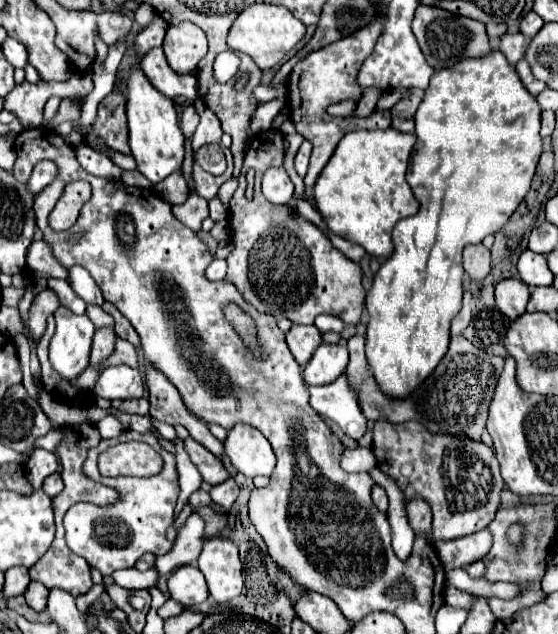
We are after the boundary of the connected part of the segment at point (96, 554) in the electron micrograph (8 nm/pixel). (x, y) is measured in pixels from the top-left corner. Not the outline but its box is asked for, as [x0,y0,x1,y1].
[64,429,180,575]

